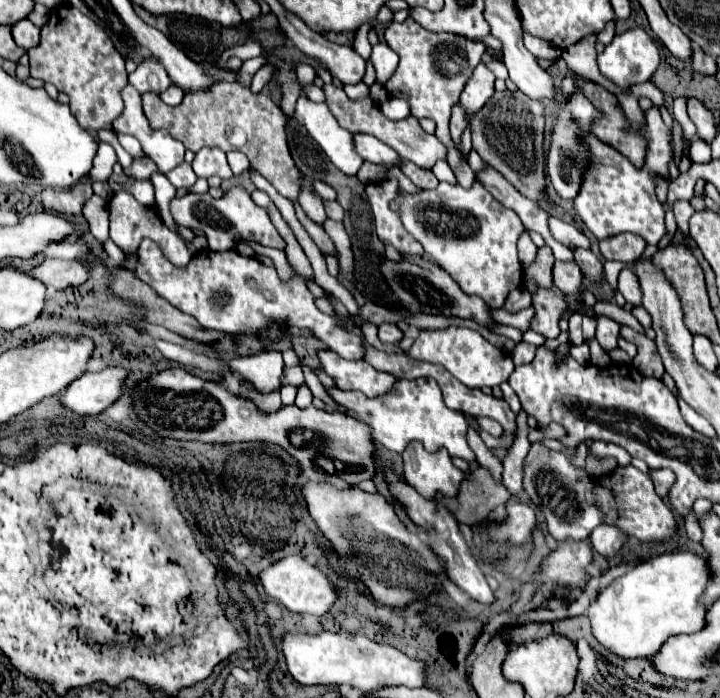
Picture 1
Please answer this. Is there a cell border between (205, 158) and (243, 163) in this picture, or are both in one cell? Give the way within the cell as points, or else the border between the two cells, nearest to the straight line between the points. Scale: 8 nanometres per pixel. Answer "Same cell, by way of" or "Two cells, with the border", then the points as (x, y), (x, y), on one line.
Two cells, with the border (227, 152), (227, 162), (231, 167), (231, 171), (233, 172), (234, 178)

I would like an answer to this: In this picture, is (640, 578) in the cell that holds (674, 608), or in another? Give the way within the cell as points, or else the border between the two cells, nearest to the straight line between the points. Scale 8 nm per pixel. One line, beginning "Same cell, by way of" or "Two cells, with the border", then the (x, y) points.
Same cell, by way of (656, 595)

